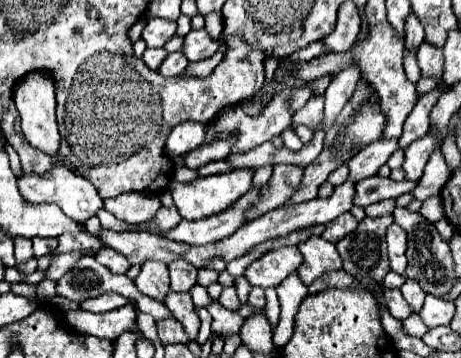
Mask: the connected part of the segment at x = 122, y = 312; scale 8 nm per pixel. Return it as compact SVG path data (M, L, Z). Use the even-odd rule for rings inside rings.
M125 305L101 315L95 315L83 309L65 313L65 319L73 329L87 335L103 337L103 339L117 339L123 331L137 331L135 317L137 317L137 311L133 309L133 305Z

